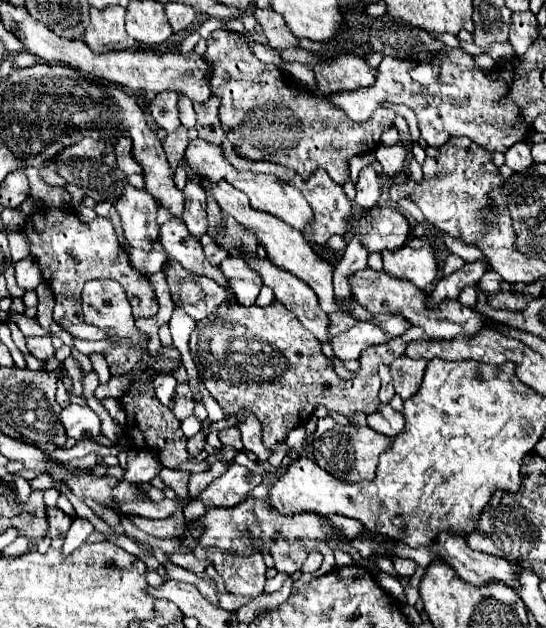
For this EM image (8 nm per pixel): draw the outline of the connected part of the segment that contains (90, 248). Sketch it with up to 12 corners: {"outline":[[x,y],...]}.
{"outline":[[41,207],[23,229],[73,337],[109,339],[81,313],[91,279],[115,279],[133,317],[157,295],[129,265],[113,223]]}

